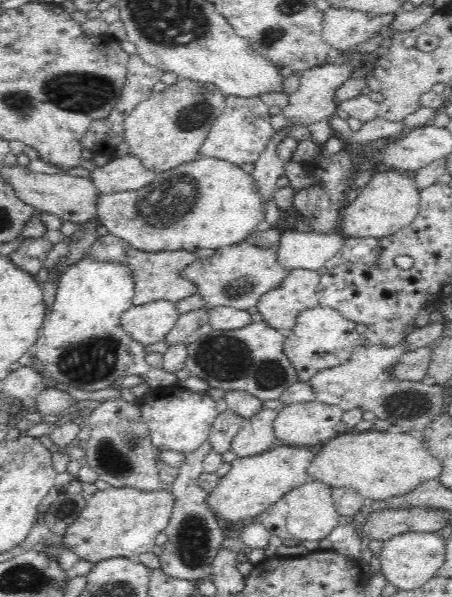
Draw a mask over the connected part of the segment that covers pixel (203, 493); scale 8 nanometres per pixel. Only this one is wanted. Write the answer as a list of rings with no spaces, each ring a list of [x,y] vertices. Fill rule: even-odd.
[[[210,441],[204,442],[196,450],[186,453],[184,464],[179,468],[178,478],[172,483],[174,509],[165,534],[168,536],[159,555],[161,569],[172,578],[181,580],[199,580],[210,578],[212,562],[226,540],[224,529],[218,526],[219,520],[209,510],[206,498],[209,492],[198,484],[200,474],[204,473],[203,460],[212,450]]]

